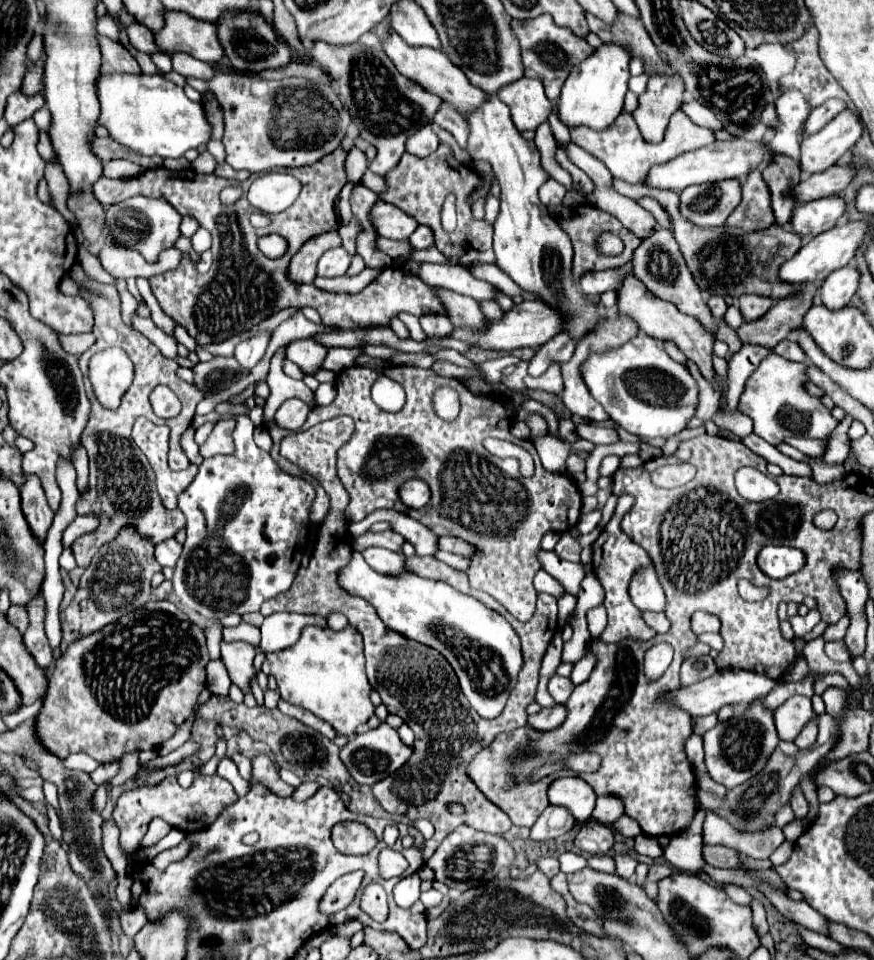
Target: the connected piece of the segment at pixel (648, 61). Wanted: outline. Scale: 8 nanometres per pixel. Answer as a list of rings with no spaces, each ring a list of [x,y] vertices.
[[[585,12],[585,16],[587,16],[589,30],[595,32],[603,42],[629,42],[629,46],[633,46],[633,54],[637,54],[645,60],[647,74],[653,74],[655,70],[669,74],[669,66],[661,60],[655,44],[651,42],[645,26],[639,18],[619,12],[617,20],[613,24],[607,24],[601,18],[593,16],[591,12]]]

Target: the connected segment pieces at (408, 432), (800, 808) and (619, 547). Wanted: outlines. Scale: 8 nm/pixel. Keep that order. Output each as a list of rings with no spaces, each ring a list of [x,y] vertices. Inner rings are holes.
[[[363,366],[345,368],[339,374],[337,395],[329,406],[317,406],[309,412],[304,430],[327,418],[347,414],[355,420],[355,432],[339,450],[337,474],[349,494],[347,510],[361,522],[367,514],[391,508],[417,518],[435,534],[449,534],[465,540],[475,548],[471,556],[469,584],[475,590],[501,598],[509,614],[515,614],[515,604],[525,604],[525,594],[537,598],[533,576],[541,570],[537,552],[541,538],[547,532],[567,532],[579,522],[582,495],[575,482],[559,472],[547,472],[537,456],[533,442],[519,440],[509,432],[509,426],[497,426],[501,420],[513,420],[513,414],[493,396],[473,396],[459,380],[441,378],[433,370],[415,366],[387,366],[385,376],[405,388],[405,406],[391,414],[383,412],[371,400],[371,386],[379,372]],[[453,384],[459,390],[461,412],[453,424],[437,418],[429,402],[429,388]],[[485,438],[511,440],[525,444],[535,460],[535,474],[531,478],[515,478],[505,472],[483,446]],[[405,478],[423,478],[431,488],[431,502],[421,510],[409,510],[397,496],[397,488]]]
[[[799,788],[793,790],[793,796],[791,796],[791,808],[793,808],[797,820],[805,818],[807,812],[809,812],[809,804],[807,804],[807,800],[805,800],[805,796],[803,796],[803,792],[801,792]]]
[[[621,496],[619,498],[613,518],[607,522],[605,528],[599,534],[599,538],[593,544],[593,570],[595,570],[599,582],[605,588],[605,610],[607,610],[607,616],[609,616],[609,624],[607,624],[605,632],[601,634],[601,640],[605,640],[605,642],[619,642],[619,640],[625,640],[625,638],[631,638],[635,642],[647,642],[647,640],[657,636],[657,632],[645,624],[641,612],[633,606],[629,592],[627,592],[633,574],[639,568],[651,566],[647,552],[641,546],[633,544],[631,538],[627,538],[627,534],[623,534],[623,530],[621,530],[621,520],[631,510],[631,506],[635,504],[633,500],[635,500],[633,496]]]

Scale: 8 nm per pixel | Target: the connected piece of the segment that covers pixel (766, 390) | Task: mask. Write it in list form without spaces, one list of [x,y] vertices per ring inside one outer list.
[[[769,354],[745,384],[737,410],[741,414],[747,414],[755,422],[755,434],[773,446],[789,436],[825,439],[837,426],[837,420],[821,404],[821,400],[807,392],[807,368],[807,362],[789,362],[777,354]]]

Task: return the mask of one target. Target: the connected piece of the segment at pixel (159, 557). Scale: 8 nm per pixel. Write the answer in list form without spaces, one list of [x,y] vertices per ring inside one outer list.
[[[169,538],[161,544],[155,544],[155,560],[161,566],[175,566],[181,556],[181,550],[183,550],[183,546],[177,544],[175,538]]]

